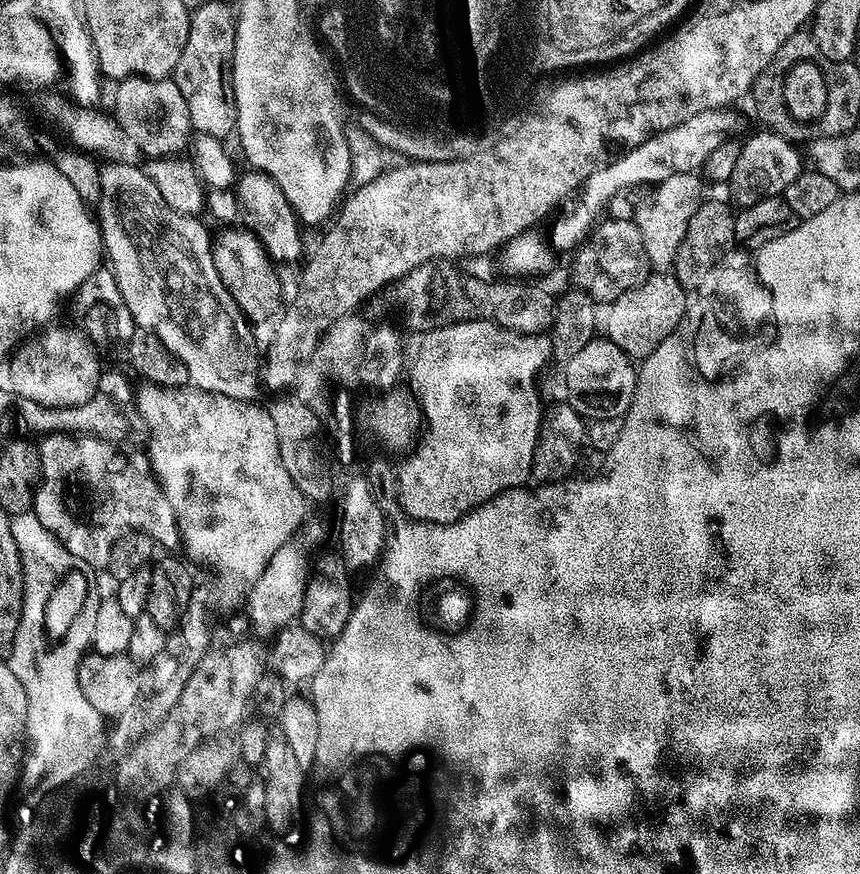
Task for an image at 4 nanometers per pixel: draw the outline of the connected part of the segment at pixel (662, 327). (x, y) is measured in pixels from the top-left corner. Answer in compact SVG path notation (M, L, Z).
M657 271L607 305L608 317L605 320L603 317L603 331L605 328L607 339L612 340L614 346L621 348L633 362L644 360L654 354L654 350L658 350L660 343L678 326L688 309L688 296L689 293L676 281L671 271Z

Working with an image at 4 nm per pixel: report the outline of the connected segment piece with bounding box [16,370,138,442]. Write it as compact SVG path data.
M101 371L100 381L96 387L94 398L90 402L82 402L82 406L54 406L47 408L38 402L20 400L20 409L16 412L16 420L28 432L33 432L36 438L49 434L67 434L70 436L93 436L99 440L124 442L132 432L132 427L138 424L136 398L128 380L118 372Z

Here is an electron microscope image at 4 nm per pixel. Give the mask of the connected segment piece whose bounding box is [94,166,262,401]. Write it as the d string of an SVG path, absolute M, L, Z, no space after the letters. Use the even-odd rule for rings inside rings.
M108 166L101 171L100 202L95 205L94 216L100 226L107 263L116 275L118 290L124 299L124 308L132 315L131 323L158 334L169 350L186 362L191 387L226 394L226 398L255 401L262 389L262 352L256 349L249 317L236 305L230 290L222 286L218 270L214 270L210 232L208 236L207 230L199 224L201 221L166 206L154 182L150 182L140 166Z

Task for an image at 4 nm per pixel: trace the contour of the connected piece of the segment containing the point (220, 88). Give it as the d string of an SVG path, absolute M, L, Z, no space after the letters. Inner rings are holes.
M205 3L191 13L186 42L180 51L176 69L170 79L176 83L188 111L188 123L204 136L231 133L236 127L236 113L226 77L230 72L230 57L236 29L231 19L224 20L224 12Z

